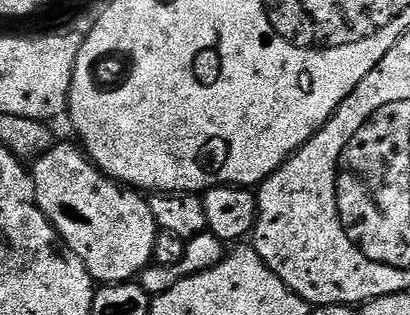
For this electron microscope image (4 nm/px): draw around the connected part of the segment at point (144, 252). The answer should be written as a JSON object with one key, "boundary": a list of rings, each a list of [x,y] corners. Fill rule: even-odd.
{"boundary":[[[57,141],[31,163],[30,173],[37,208],[50,219],[60,239],[72,249],[74,256],[82,260],[93,283],[131,282],[139,279],[140,274],[153,265],[154,240],[158,231],[154,215],[150,213],[148,198],[105,176],[79,145]]]}

